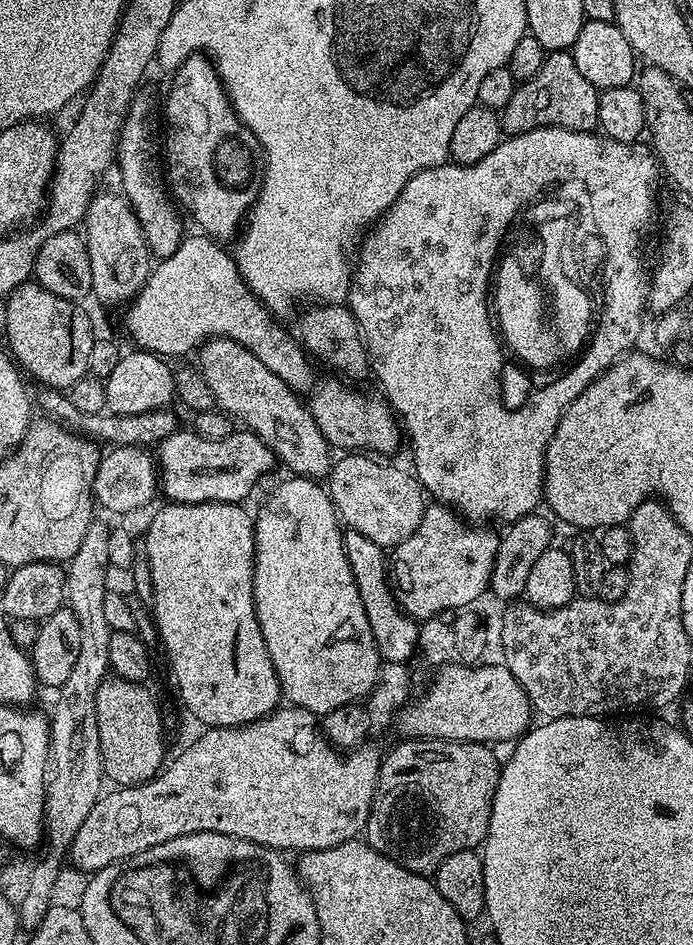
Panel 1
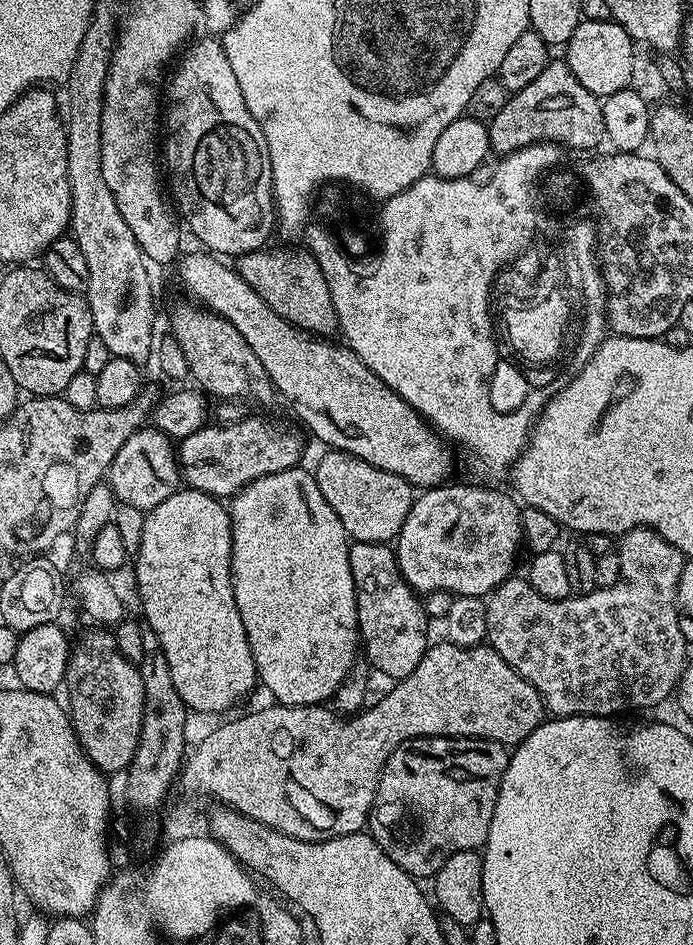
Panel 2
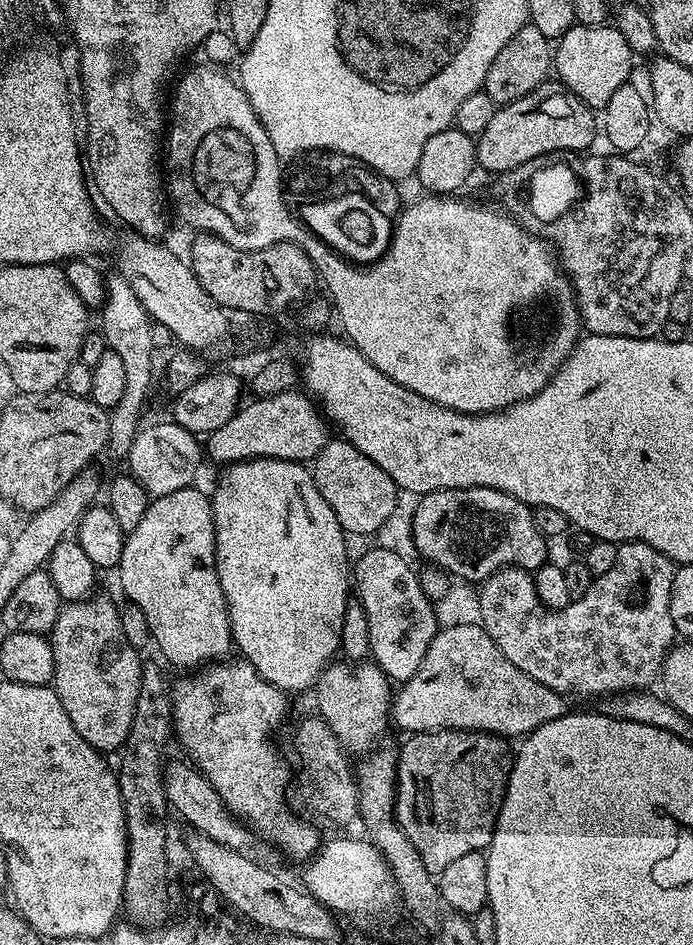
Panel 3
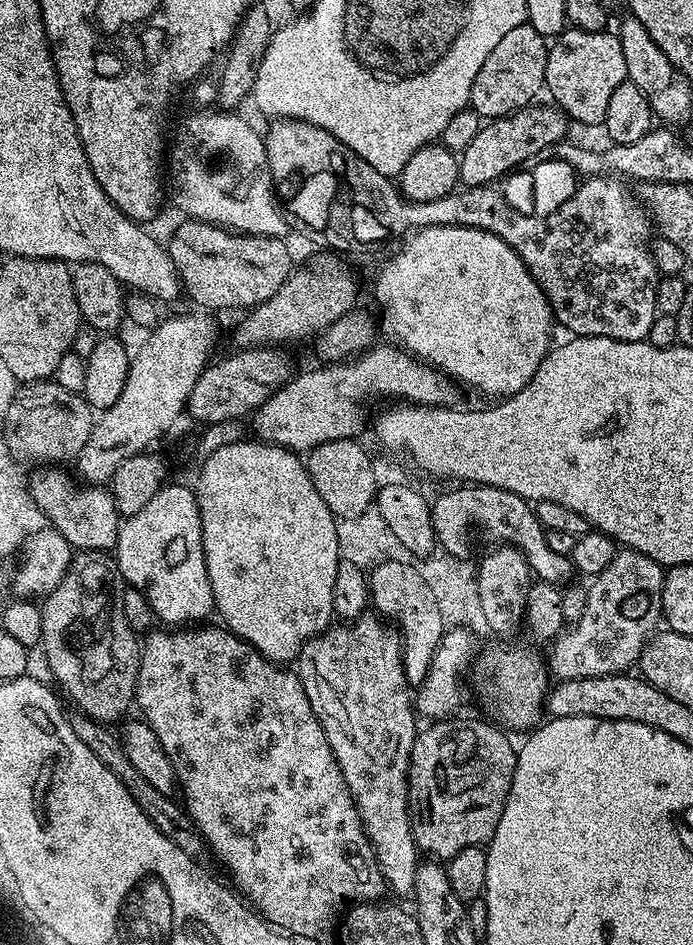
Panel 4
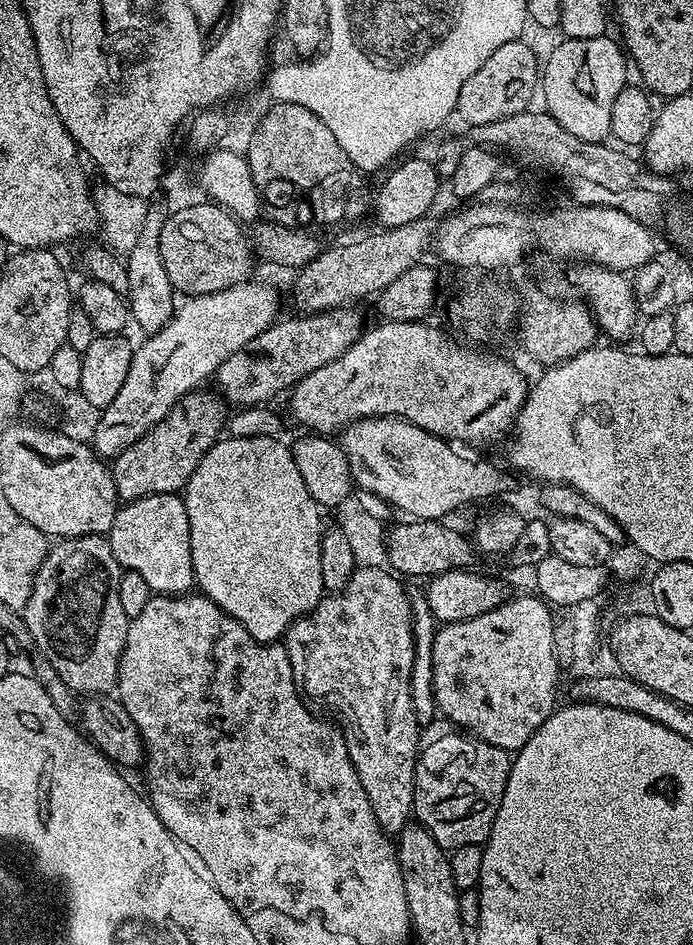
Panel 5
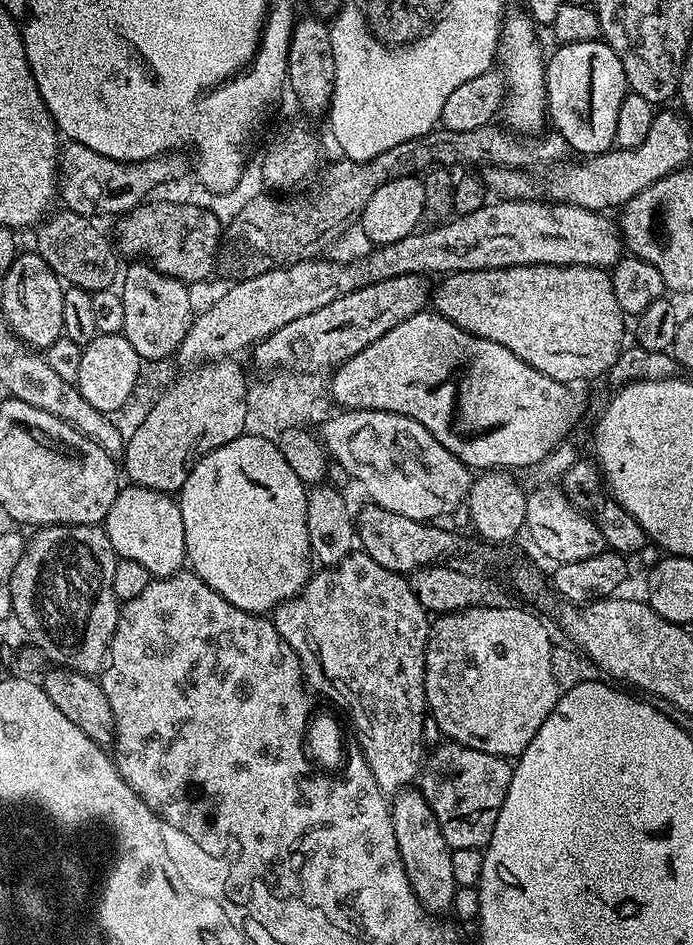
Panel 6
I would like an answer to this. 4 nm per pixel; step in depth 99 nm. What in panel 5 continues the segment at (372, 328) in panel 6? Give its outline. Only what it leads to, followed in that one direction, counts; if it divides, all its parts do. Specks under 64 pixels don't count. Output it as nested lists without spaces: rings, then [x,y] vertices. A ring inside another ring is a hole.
[[[356,306],[331,308],[328,312],[297,315],[295,317],[297,320],[277,319],[276,323],[271,324],[265,332],[258,334],[258,338],[246,342],[246,346],[242,346],[242,350],[234,350],[234,354],[230,354],[230,358],[226,358],[226,362],[222,362],[222,366],[216,371],[214,377],[214,384],[217,384],[215,387],[218,389],[219,395],[229,405],[251,406],[267,405],[272,402],[268,400],[274,399],[279,392],[287,393],[295,388],[299,380],[314,374],[314,370],[334,362],[334,358],[342,358],[342,354],[346,354],[346,350],[350,350],[350,346],[356,344],[366,328],[364,316],[358,309],[359,307]]]

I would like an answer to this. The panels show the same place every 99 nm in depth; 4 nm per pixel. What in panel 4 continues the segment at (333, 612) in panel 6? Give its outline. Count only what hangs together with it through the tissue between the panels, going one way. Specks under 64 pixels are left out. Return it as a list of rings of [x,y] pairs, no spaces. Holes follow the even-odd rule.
[[[365,614],[359,620],[351,621],[350,626],[344,622],[329,626],[320,635],[314,637],[313,640],[308,640],[304,643],[299,657],[295,661],[294,668],[299,675],[302,686],[306,690],[306,698],[310,698],[310,706],[314,710],[314,714],[327,731],[332,753],[335,754],[338,766],[342,770],[342,778],[346,778],[346,786],[354,798],[360,821],[364,823],[364,832],[367,834],[369,842],[372,843],[372,853],[376,856],[376,865],[380,868],[380,874],[384,877],[385,885],[389,889],[393,888],[398,895],[408,898],[412,896],[412,887],[414,886],[416,865],[418,863],[418,849],[416,847],[416,839],[412,833],[412,819],[408,817],[408,767],[410,766],[412,747],[418,735],[418,727],[416,728],[418,716],[414,711],[414,692],[404,673],[400,637],[395,627],[389,626],[387,628],[386,625],[388,624],[379,615]]]

